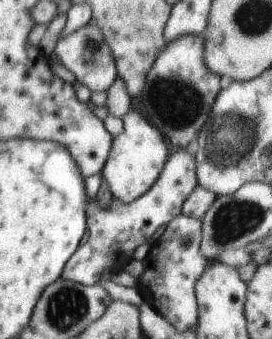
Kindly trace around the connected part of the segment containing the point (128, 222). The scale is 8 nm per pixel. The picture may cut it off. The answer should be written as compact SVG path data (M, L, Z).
M187 149L177 150L168 156L167 162L164 164L163 170L155 184L139 198L132 200L130 203L113 199L107 208L102 208L97 199L90 200L86 208L87 226L89 231L89 239L85 244L81 244L79 248L73 253L73 256L65 263L62 277L64 279L91 286L100 280L101 273L104 270L111 270L115 264L127 262L132 260L132 256L136 248L140 244L147 243L147 240L153 238L153 234L161 228L167 226L173 218L182 212L182 204L187 200L187 197L195 190L198 185L198 178L196 177L196 158L195 155L190 154Z

